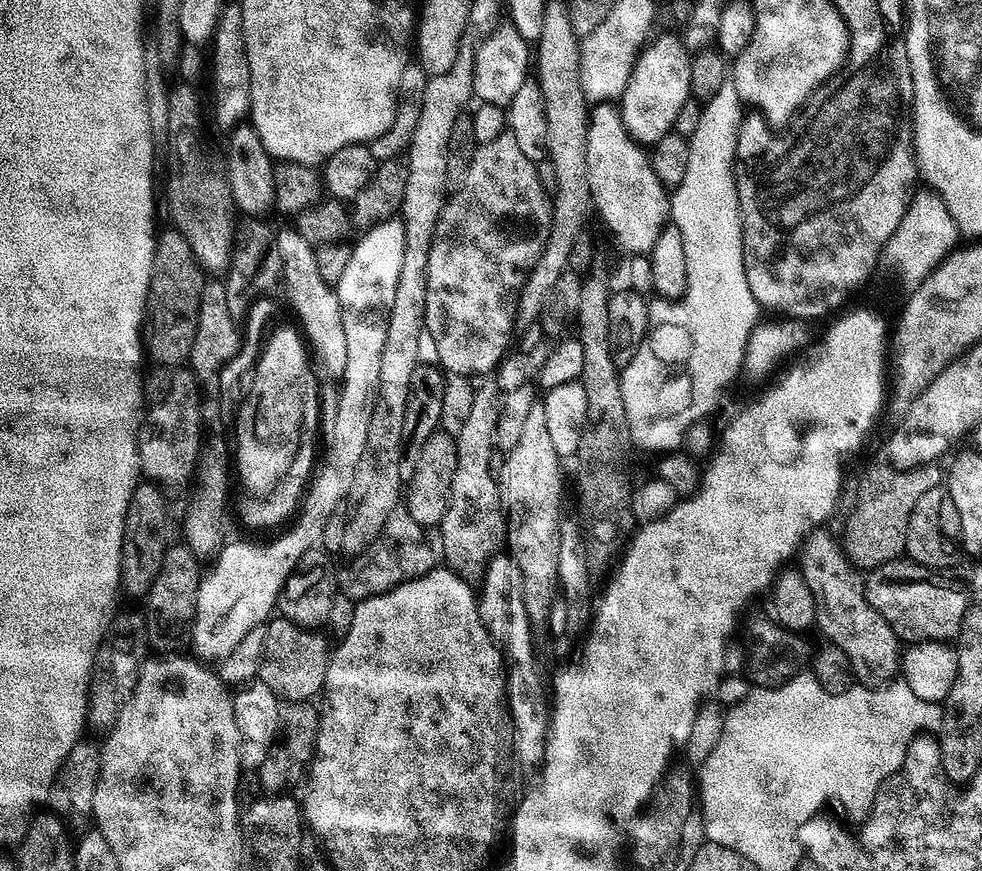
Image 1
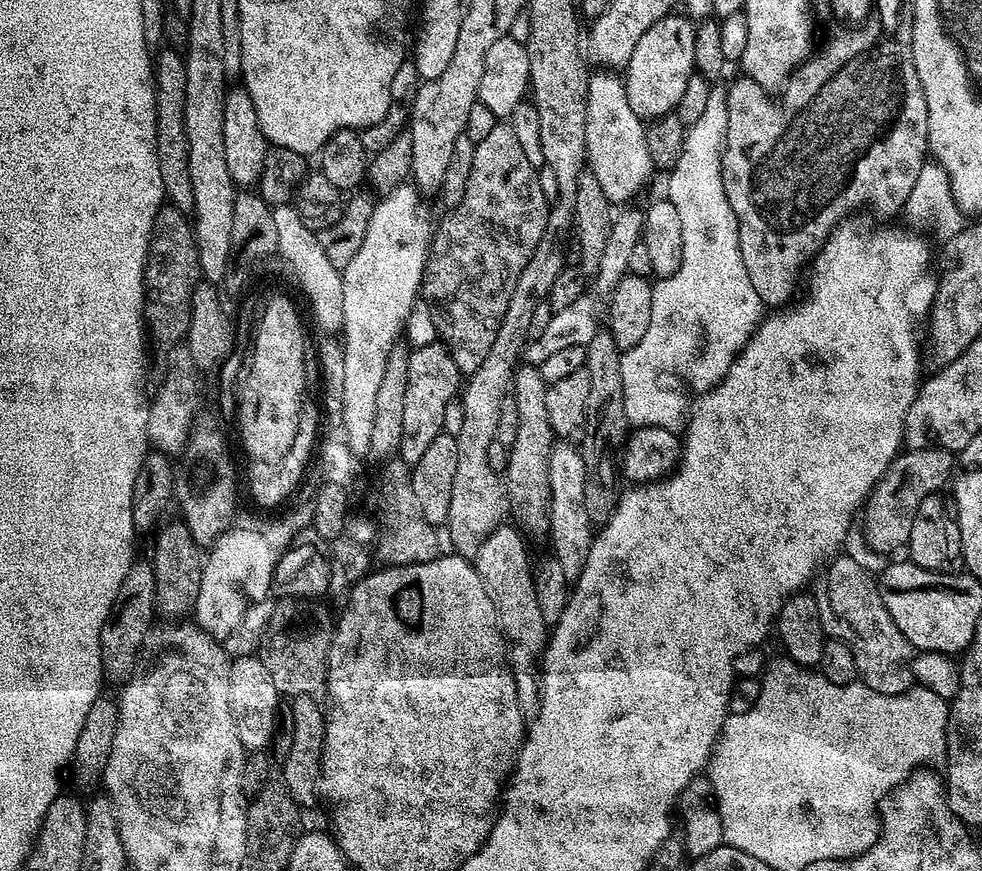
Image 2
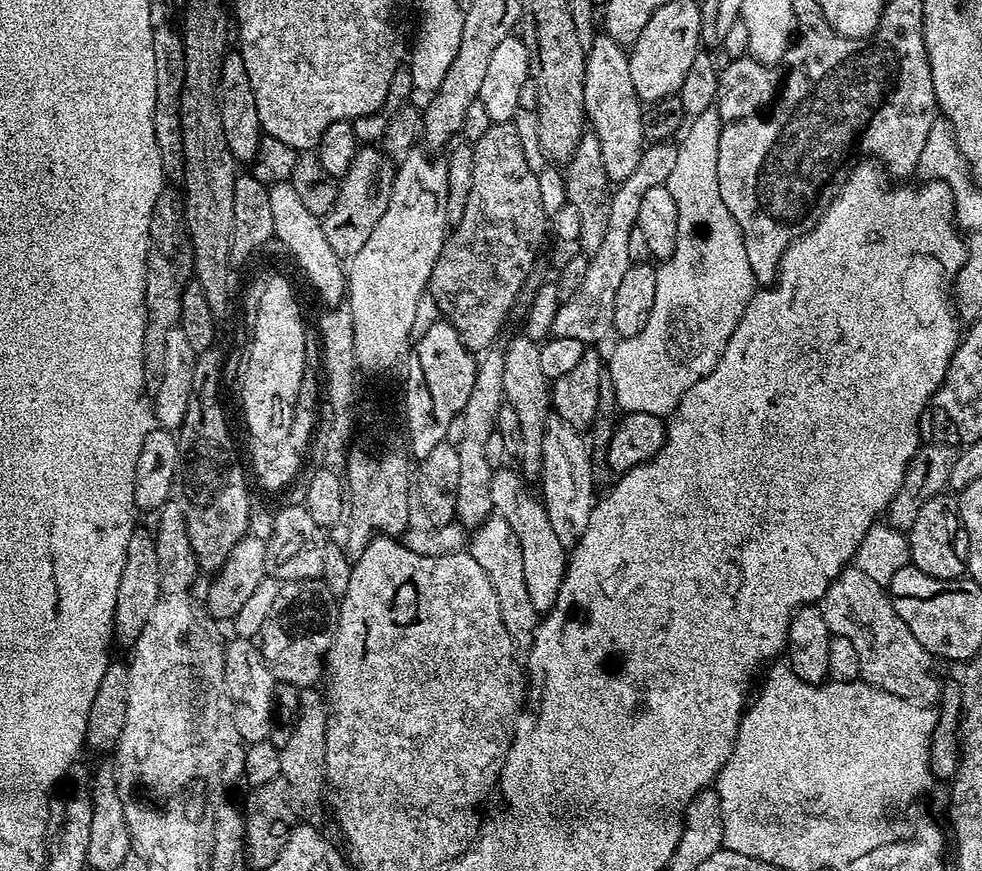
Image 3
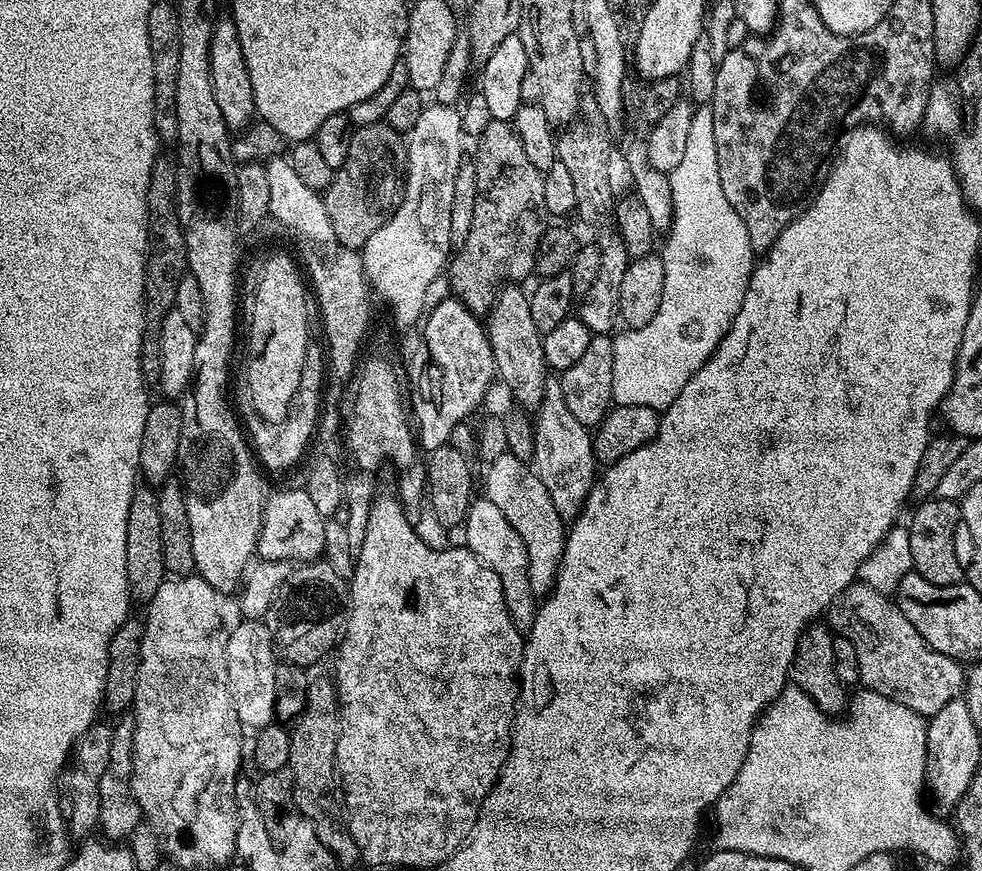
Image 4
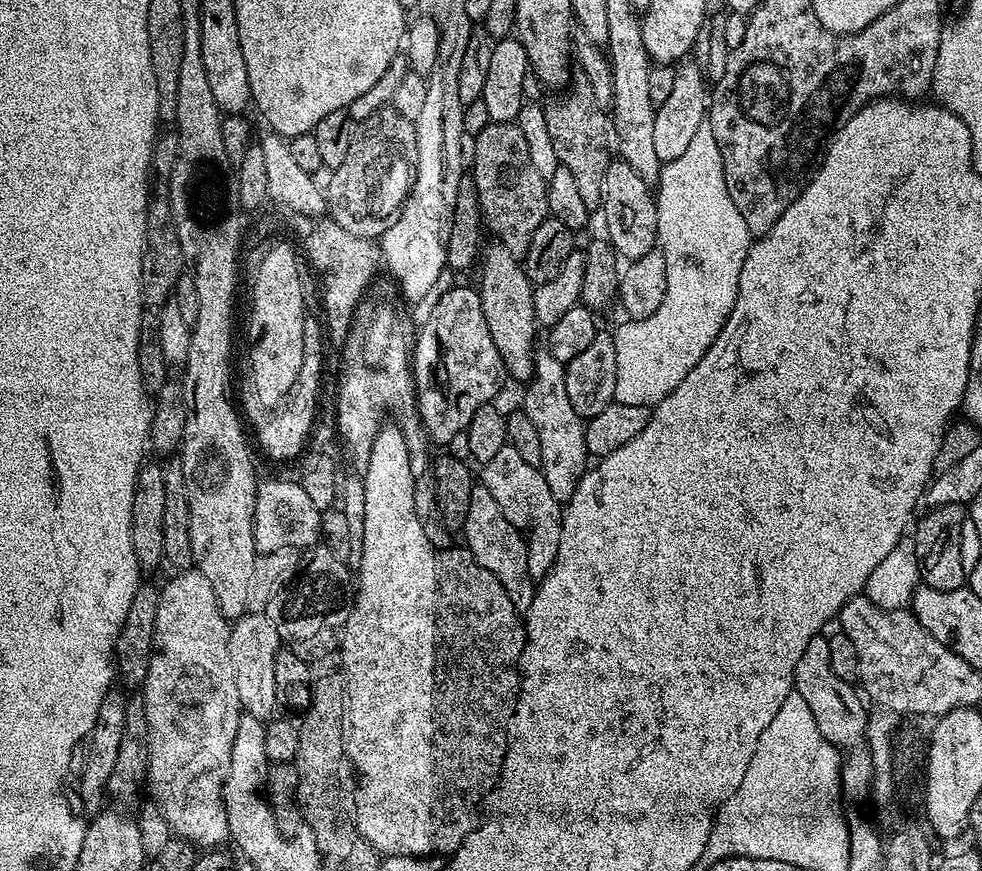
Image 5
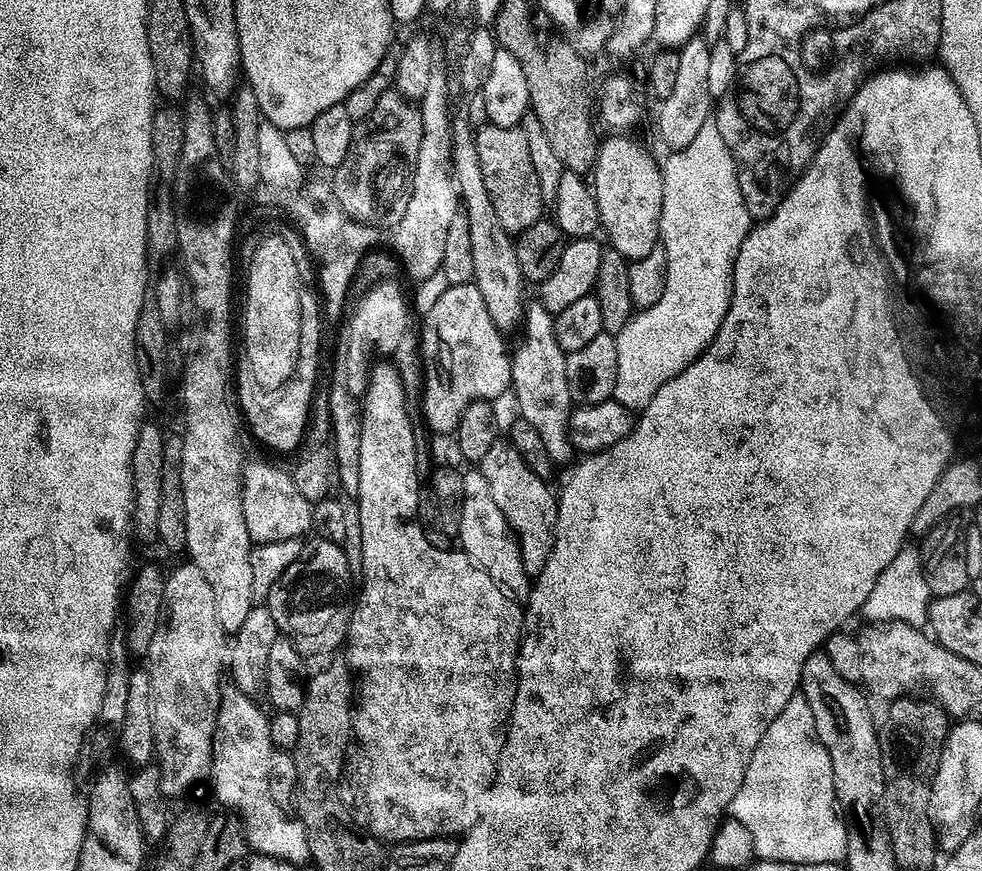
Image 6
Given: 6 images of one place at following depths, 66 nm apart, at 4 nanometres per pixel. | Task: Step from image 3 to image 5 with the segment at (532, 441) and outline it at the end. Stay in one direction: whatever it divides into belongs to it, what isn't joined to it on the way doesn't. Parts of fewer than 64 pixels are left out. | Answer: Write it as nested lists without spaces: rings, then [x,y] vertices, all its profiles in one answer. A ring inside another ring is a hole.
[[[499,242],[491,243],[483,245],[482,255],[478,260],[478,269],[480,268],[478,291],[482,314],[486,314],[486,327],[490,330],[490,338],[494,338],[494,346],[498,346],[503,371],[507,375],[509,372],[513,381],[527,382],[531,379],[532,372],[535,370],[535,358],[538,351],[538,345],[536,345],[538,325],[534,314],[534,298],[532,297],[534,286],[528,281],[523,263],[513,255],[512,251]]]

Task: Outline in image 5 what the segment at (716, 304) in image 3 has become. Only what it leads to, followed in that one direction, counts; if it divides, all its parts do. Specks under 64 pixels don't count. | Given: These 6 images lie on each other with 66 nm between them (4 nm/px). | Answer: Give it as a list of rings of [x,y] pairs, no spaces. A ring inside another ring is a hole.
[[[706,122],[698,126],[690,147],[682,158],[664,164],[660,169],[658,187],[654,192],[657,208],[658,250],[666,258],[666,298],[662,306],[645,320],[629,319],[628,324],[614,328],[614,350],[618,354],[618,382],[615,403],[626,406],[642,406],[651,409],[660,404],[698,366],[698,362],[710,350],[718,338],[722,326],[734,310],[738,298],[738,278],[742,278],[742,262],[746,262],[748,246],[754,237],[738,214],[738,206],[726,190],[724,163],[718,150],[718,138]]]

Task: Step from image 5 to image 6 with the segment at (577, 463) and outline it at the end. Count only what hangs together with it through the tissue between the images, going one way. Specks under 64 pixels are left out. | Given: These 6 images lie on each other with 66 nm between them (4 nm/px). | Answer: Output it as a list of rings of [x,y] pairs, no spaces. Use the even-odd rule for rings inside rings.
[[[534,304],[525,313],[522,333],[524,336],[517,350],[512,354],[512,388],[518,394],[521,419],[534,426],[545,443],[546,454],[555,465],[574,456],[569,422],[574,411],[574,401],[566,377],[566,356],[558,346],[554,335],[554,316],[541,305]]]

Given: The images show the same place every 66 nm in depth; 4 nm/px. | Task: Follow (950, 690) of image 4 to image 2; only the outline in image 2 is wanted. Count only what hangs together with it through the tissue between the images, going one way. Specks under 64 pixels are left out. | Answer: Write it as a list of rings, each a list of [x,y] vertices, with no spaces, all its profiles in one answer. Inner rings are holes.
[[[837,554],[819,573],[814,595],[825,637],[850,646],[859,683],[887,696],[902,696],[913,687],[914,649],[906,634],[894,626],[894,618],[890,618],[890,610],[886,610],[882,602],[880,586],[873,573],[858,566],[854,558]]]

